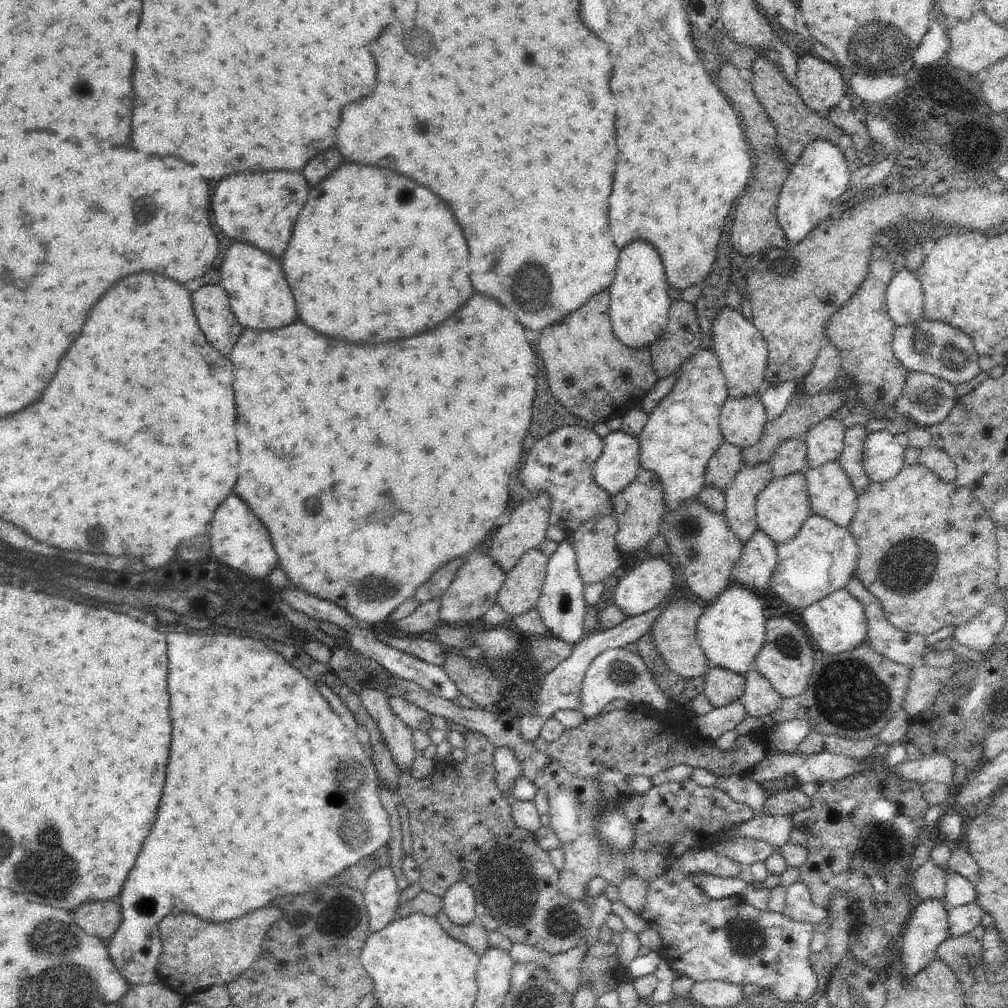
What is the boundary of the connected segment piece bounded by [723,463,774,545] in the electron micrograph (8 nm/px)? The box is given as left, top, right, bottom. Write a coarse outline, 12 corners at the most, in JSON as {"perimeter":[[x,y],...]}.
{"perimeter":[[770,463],[742,467],[723,492],[727,525],[745,545],[758,530]]}

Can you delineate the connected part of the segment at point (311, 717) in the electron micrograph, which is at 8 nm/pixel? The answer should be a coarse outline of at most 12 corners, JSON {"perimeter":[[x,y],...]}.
{"perimeter":[[168,634],[172,750],[106,945],[389,848],[379,774],[264,642]]}

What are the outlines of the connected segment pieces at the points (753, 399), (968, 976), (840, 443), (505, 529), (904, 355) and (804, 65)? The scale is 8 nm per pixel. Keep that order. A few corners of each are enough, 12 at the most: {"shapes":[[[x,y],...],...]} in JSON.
{"shapes":[[[758,395],[730,399],[720,411],[726,443],[749,449],[767,423]],[[949,936],[936,949],[961,983],[983,982],[981,941]],[[822,419],[802,437],[808,468],[839,460],[846,428]],[[551,500],[508,506],[487,542],[507,575],[546,539]],[[922,320],[898,327],[893,353],[909,371],[955,387],[981,372],[962,330]],[[805,55],[797,60],[797,91],[827,114],[848,84],[835,67]]]}

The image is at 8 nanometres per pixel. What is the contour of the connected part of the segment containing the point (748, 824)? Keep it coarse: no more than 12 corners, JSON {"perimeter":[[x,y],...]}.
{"perimeter":[[788,815],[752,817],[740,837],[763,840],[777,849],[787,842]]}

